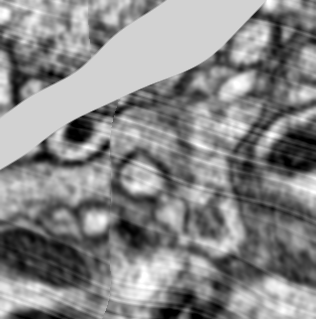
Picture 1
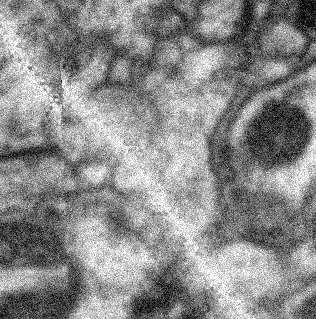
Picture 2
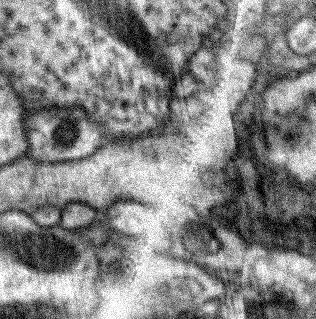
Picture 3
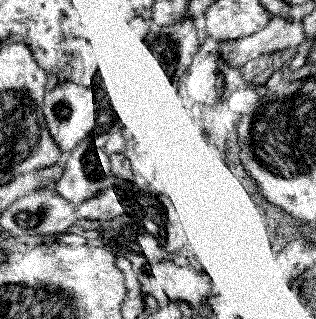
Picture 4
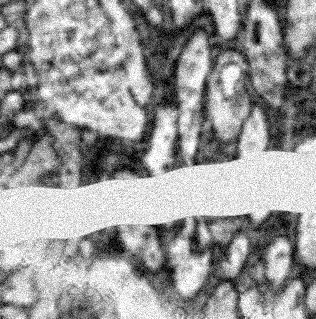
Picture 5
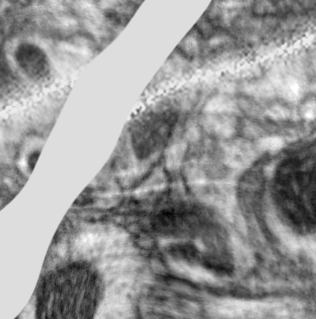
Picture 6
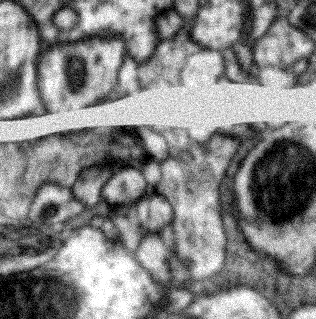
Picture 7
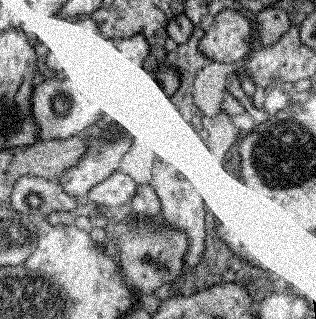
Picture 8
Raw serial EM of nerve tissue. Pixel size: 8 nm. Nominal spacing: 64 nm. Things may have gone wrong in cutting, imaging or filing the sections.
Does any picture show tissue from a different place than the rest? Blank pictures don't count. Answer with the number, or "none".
5

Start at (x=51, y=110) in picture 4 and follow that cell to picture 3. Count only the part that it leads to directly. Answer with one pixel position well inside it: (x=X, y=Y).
(x=54, y=136)

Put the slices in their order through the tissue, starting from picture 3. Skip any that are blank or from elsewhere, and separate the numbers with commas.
3, 1, 2, 7, 8, 6, 4

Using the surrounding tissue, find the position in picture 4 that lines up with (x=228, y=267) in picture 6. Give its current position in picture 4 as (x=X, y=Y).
(x=165, y=239)

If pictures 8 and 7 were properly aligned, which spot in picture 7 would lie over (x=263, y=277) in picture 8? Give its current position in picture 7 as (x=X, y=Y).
(x=281, y=291)

